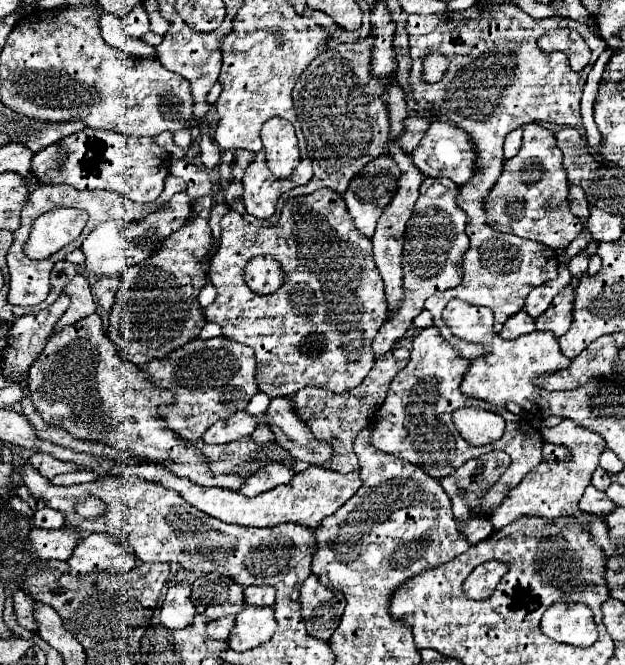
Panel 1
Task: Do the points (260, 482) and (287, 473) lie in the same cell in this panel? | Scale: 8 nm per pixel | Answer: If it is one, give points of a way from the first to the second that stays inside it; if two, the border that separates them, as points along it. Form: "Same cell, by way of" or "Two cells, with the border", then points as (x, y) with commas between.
Same cell, by way of (273, 480)

